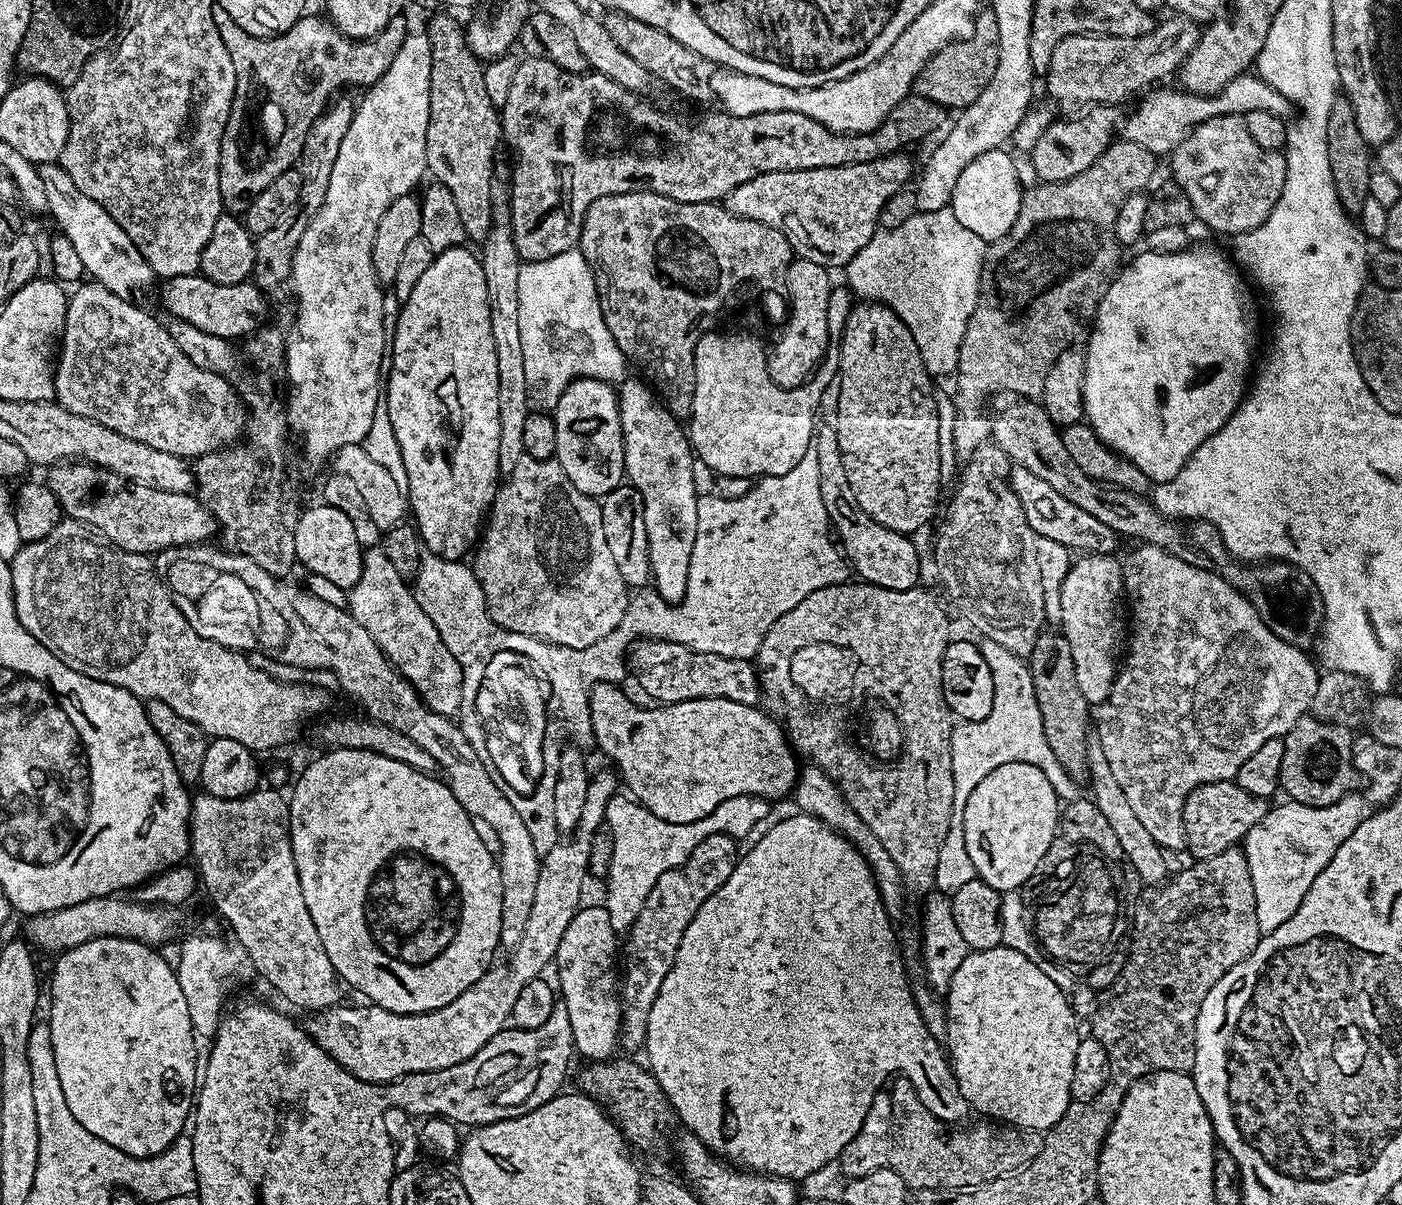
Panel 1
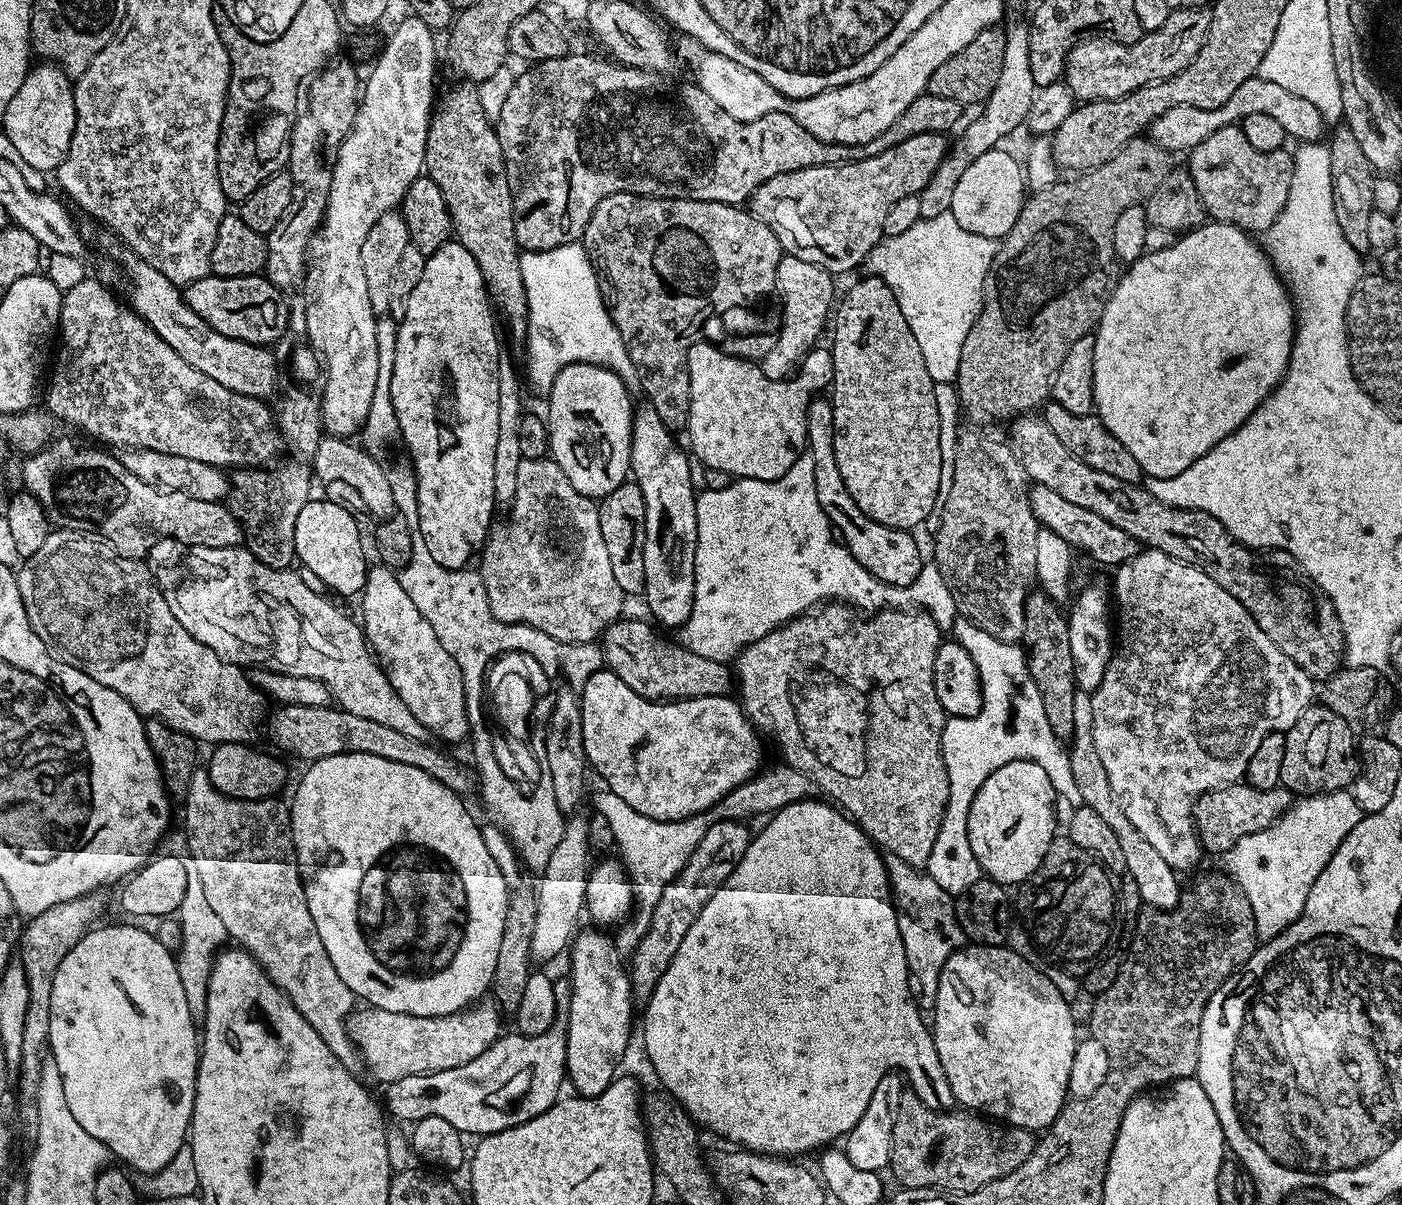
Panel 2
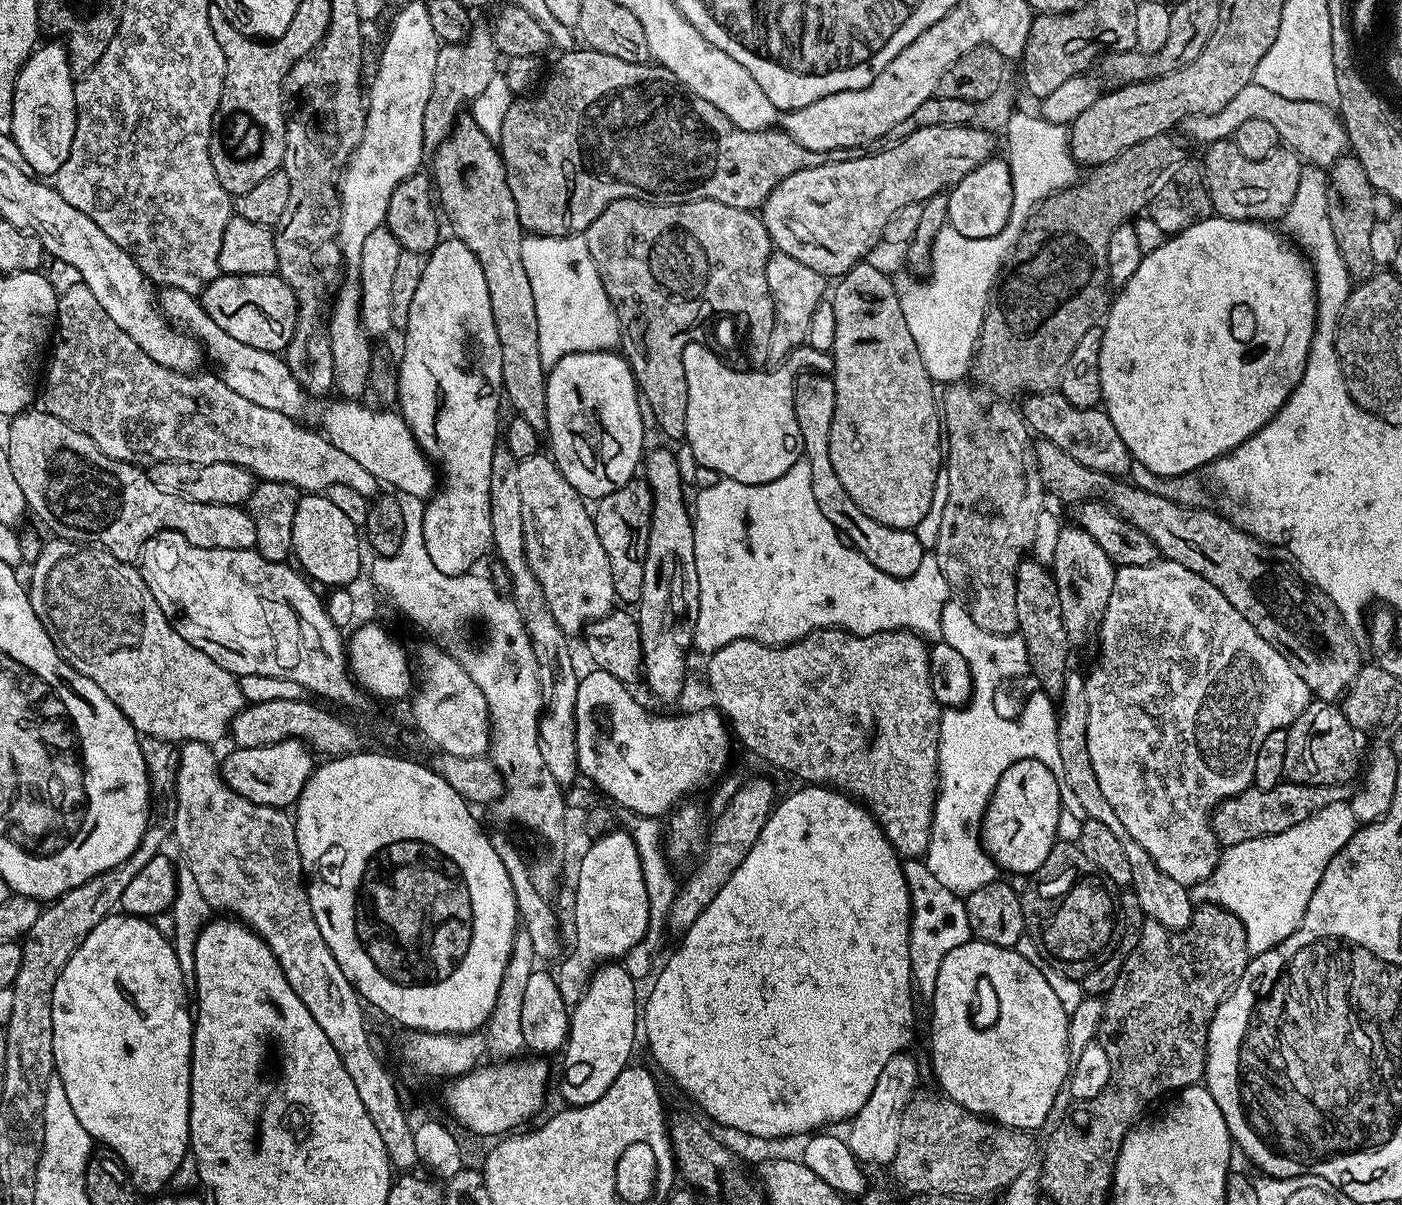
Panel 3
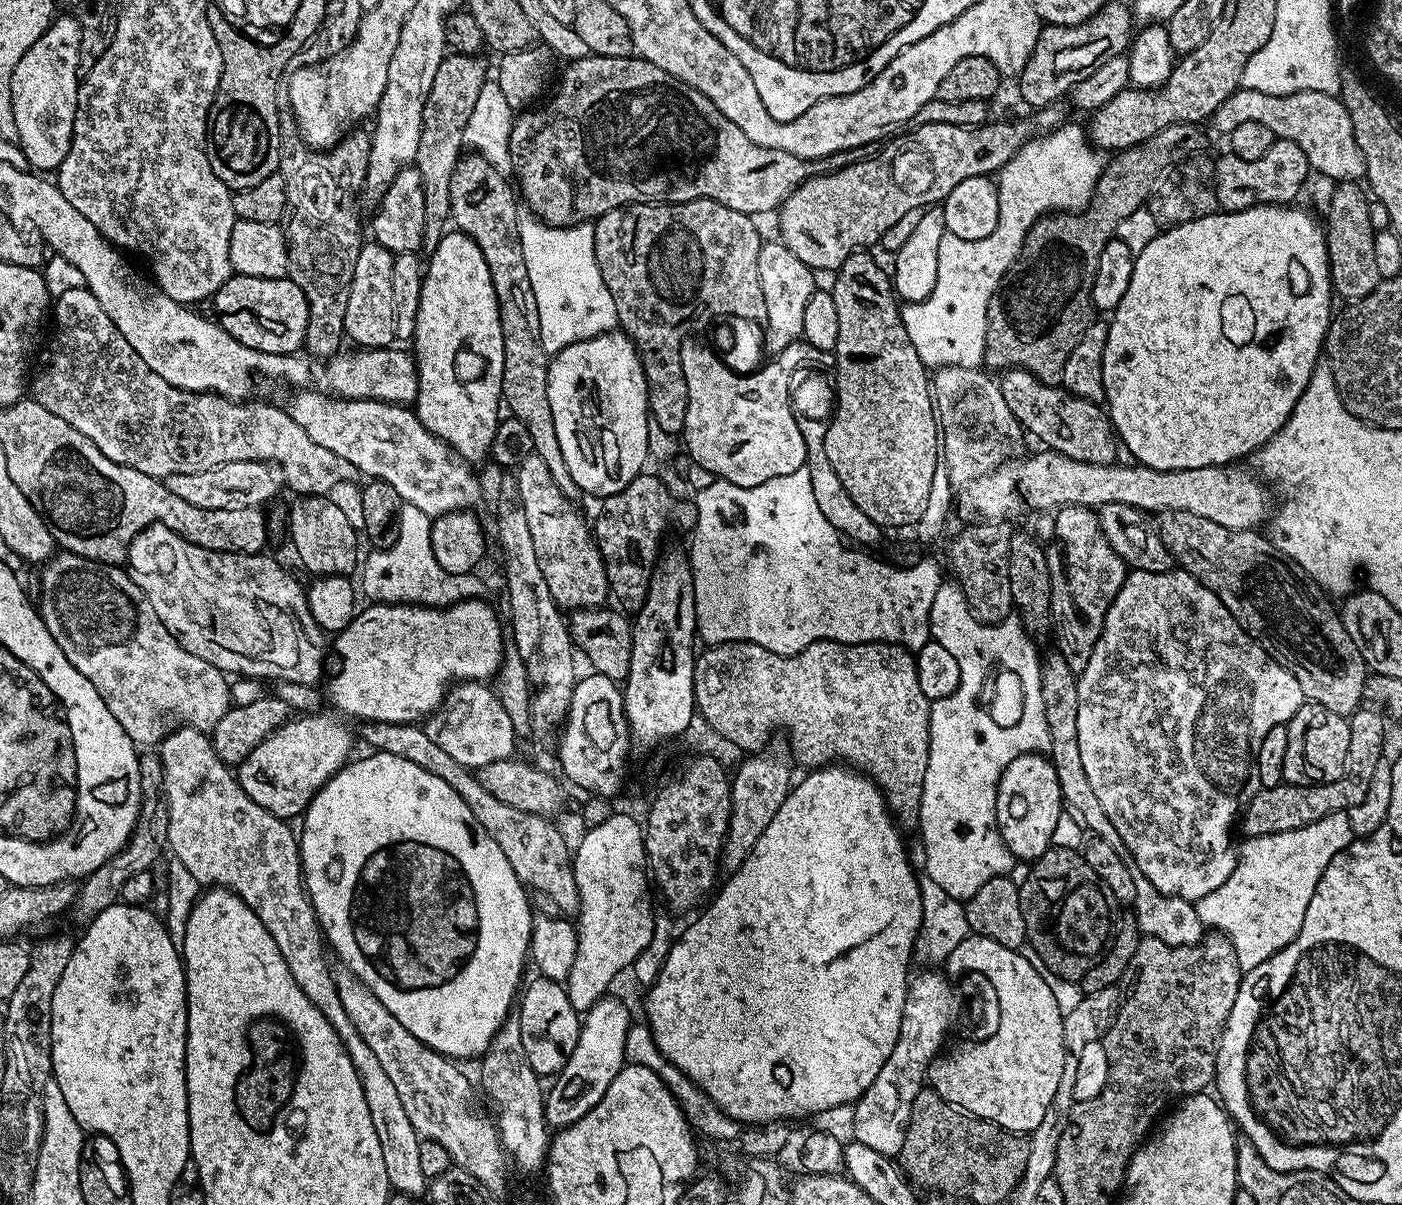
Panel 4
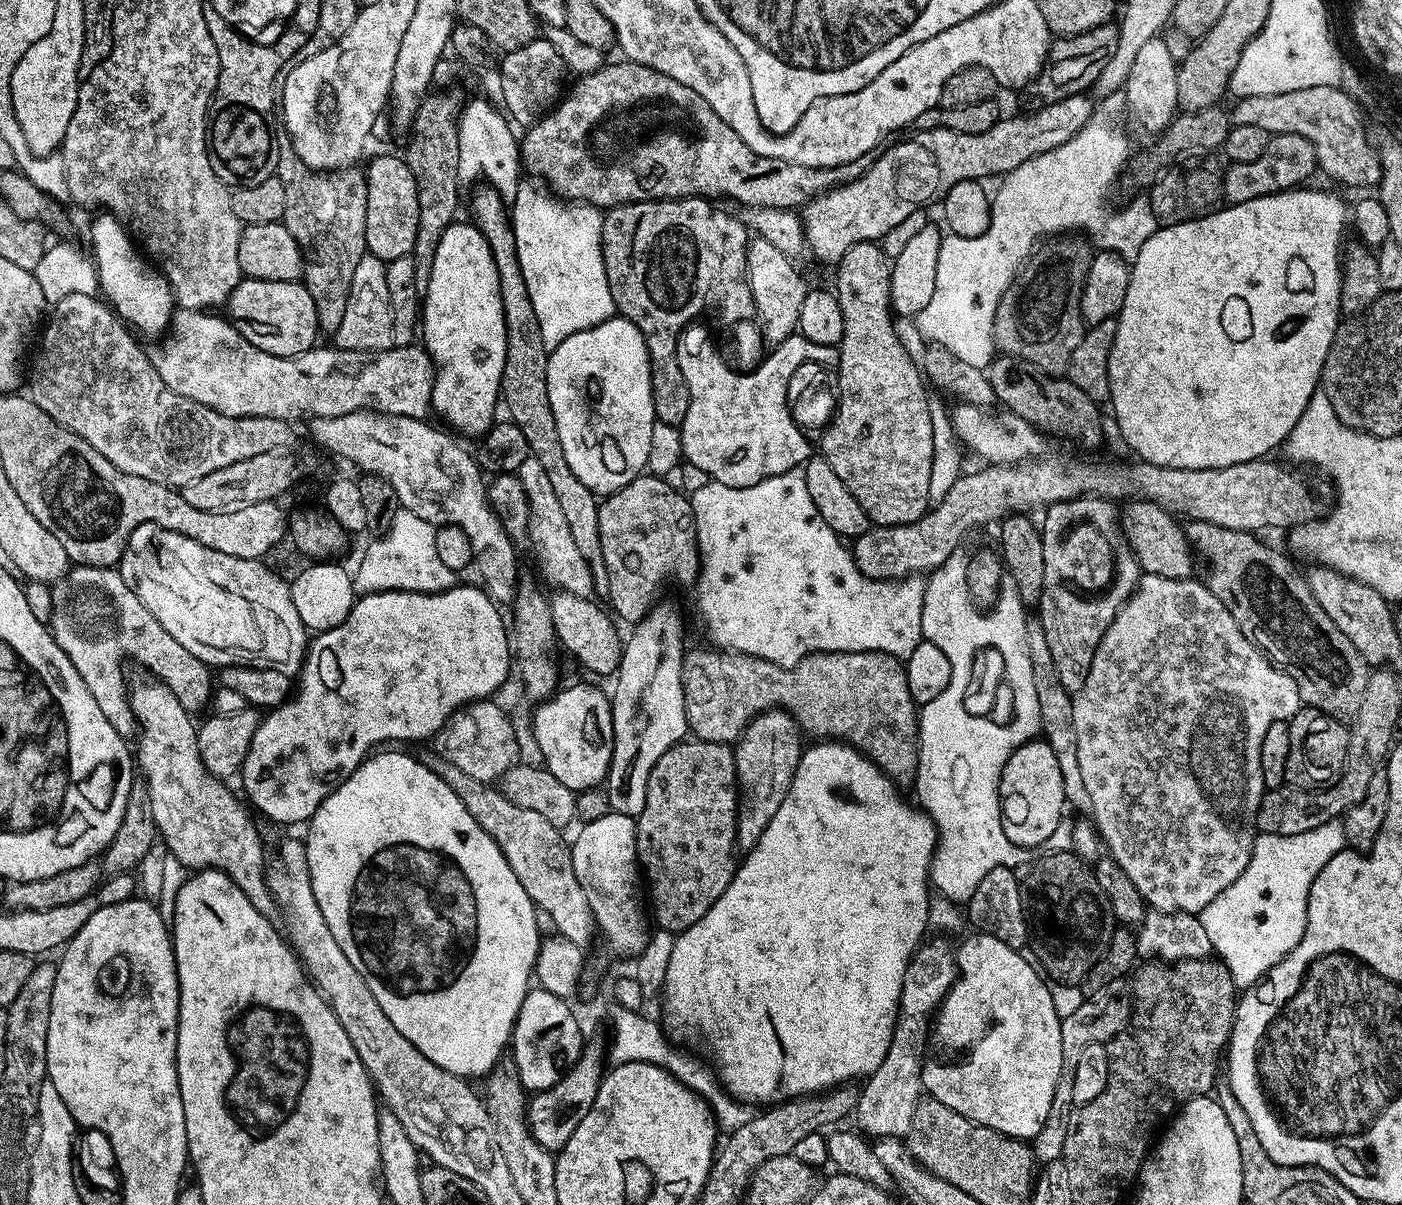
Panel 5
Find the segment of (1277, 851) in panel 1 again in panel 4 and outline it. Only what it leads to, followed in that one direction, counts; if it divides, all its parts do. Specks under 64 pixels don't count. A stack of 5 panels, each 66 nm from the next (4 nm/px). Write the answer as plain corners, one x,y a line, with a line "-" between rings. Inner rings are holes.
1347,812
1326,814
1326,818
1318,818
1318,822
1298,830
1247,837
1245,844
1239,845
1230,878
1218,890
1195,901
1198,918
1205,929
1227,936
1238,954
1241,969
1266,962
1298,934
1306,918
1306,906
1310,906
1326,866
1353,839

